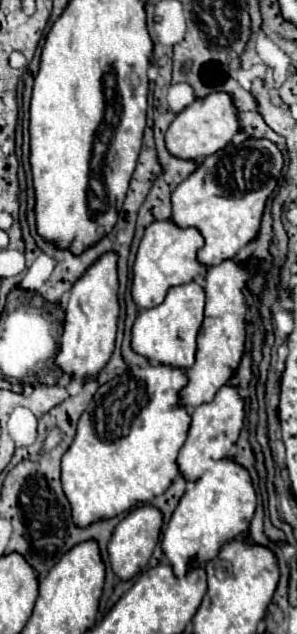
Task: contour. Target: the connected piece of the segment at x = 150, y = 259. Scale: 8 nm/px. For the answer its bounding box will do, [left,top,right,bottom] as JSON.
[132,220,206,310]

